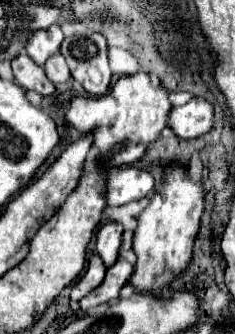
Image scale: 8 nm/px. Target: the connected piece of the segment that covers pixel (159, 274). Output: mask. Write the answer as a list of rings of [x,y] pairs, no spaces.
[[[170,161],[162,175],[162,185],[150,197],[150,203],[142,211],[138,219],[138,229],[134,233],[132,249],[138,261],[134,265],[130,283],[138,291],[158,295],[162,287],[190,263],[194,235],[198,235],[204,215],[204,197],[206,197],[204,185],[200,181],[194,181],[184,165],[180,165],[178,161]]]

